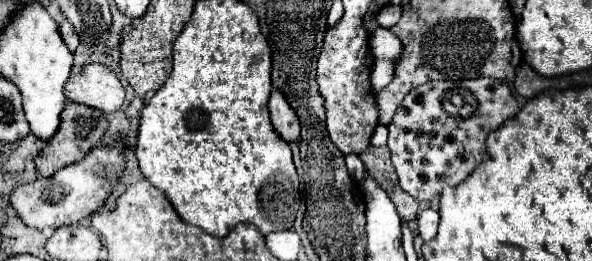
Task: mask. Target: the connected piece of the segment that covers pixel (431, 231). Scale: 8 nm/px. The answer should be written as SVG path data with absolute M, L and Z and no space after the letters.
M425 210L419 218L417 218L417 224L419 224L419 236L423 238L423 242L429 242L435 238L437 234L437 226L439 226L439 214L435 210Z

